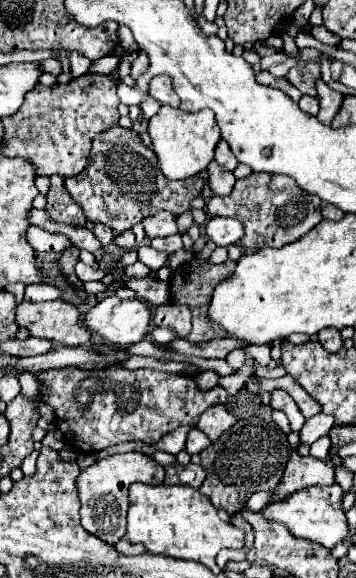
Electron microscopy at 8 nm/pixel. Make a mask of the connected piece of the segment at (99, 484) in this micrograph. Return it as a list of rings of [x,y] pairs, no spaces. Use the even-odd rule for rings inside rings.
[[[139,452],[129,454],[115,454],[99,458],[95,464],[91,464],[87,470],[83,470],[77,478],[79,488],[79,500],[81,500],[81,526],[101,538],[107,544],[117,544],[125,536],[125,514],[129,506],[127,488],[133,482],[143,484],[163,484],[165,468],[159,466],[151,456],[143,456]]]

